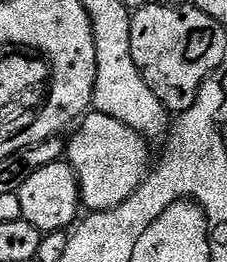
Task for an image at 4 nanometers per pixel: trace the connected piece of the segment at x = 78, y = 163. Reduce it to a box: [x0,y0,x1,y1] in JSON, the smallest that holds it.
[66,112,150,212]

